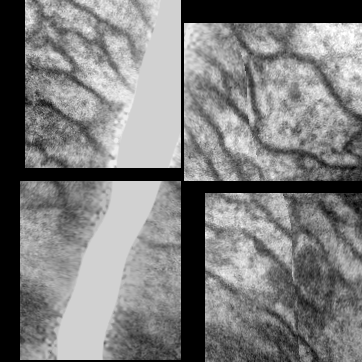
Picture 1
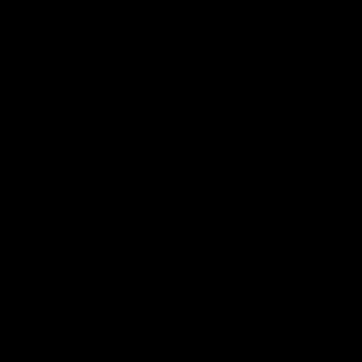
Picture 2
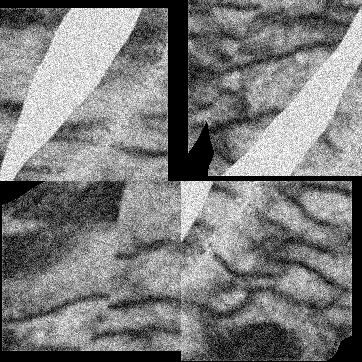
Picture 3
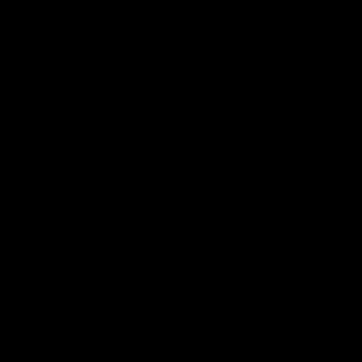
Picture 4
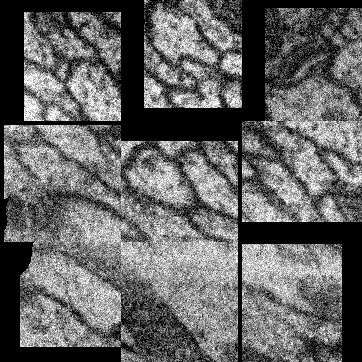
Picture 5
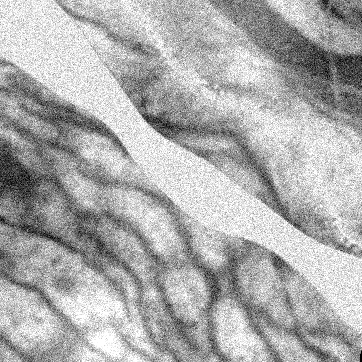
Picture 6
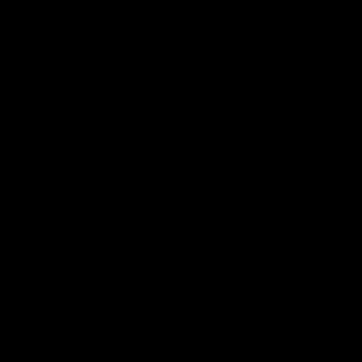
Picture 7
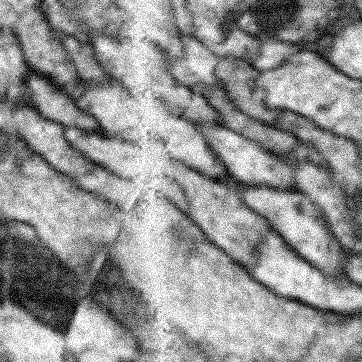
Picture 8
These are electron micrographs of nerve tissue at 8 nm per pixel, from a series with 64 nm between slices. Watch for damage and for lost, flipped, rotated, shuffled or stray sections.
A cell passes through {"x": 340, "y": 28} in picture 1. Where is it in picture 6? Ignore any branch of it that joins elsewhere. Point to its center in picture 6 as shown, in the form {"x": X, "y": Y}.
{"x": 18, "y": 311}

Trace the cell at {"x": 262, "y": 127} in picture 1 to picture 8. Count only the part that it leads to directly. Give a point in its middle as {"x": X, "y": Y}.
{"x": 306, "y": 83}

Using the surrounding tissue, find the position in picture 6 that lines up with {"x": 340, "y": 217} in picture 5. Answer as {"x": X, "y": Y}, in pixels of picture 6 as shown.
{"x": 37, "y": 166}

